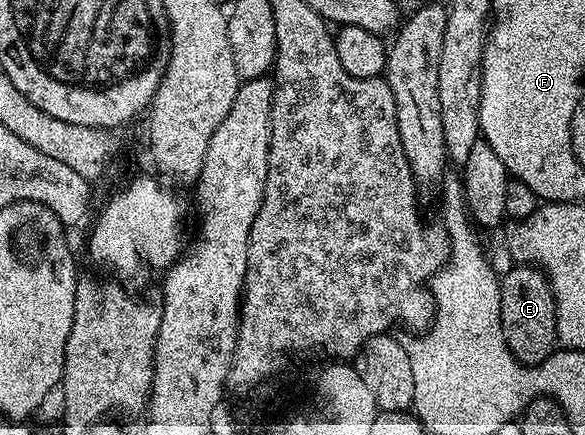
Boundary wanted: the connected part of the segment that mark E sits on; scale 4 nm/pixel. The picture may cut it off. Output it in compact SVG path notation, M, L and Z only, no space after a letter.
M516 264L499 283L499 322L505 343L522 365L540 365L549 354L556 352L557 311L555 296L546 273L534 265Z

